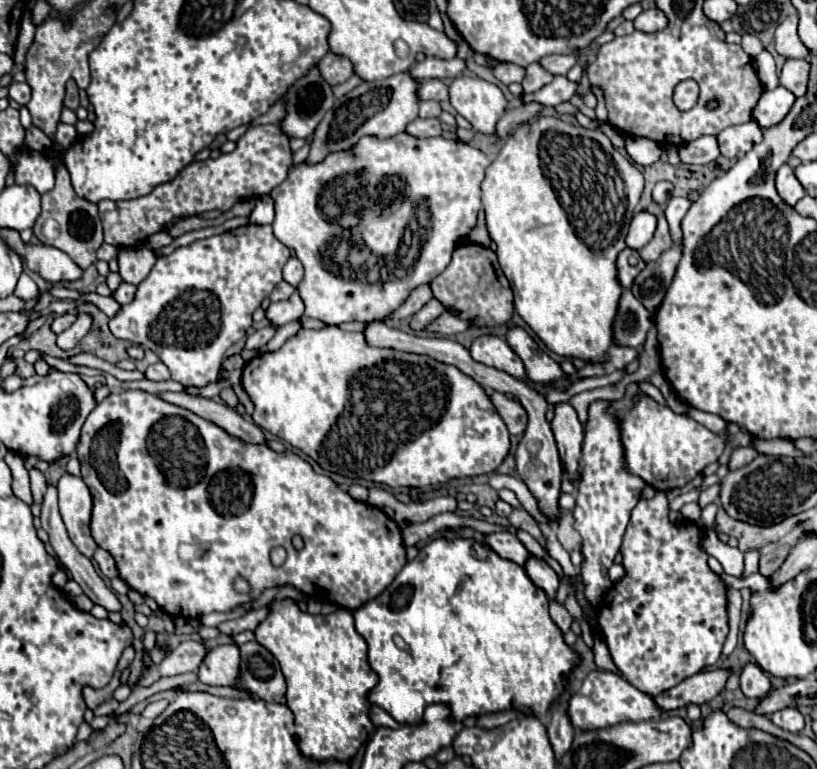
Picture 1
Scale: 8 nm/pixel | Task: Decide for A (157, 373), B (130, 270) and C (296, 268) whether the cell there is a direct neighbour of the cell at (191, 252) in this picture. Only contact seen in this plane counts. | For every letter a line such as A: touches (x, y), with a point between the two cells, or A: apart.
A: touches (166, 367)
B: touches (148, 273)
C: touches (284, 266)

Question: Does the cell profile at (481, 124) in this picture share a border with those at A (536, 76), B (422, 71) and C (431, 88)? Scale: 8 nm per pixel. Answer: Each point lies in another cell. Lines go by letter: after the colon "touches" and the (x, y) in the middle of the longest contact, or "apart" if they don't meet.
A: apart
B: touches (458, 76)
C: touches (448, 92)

